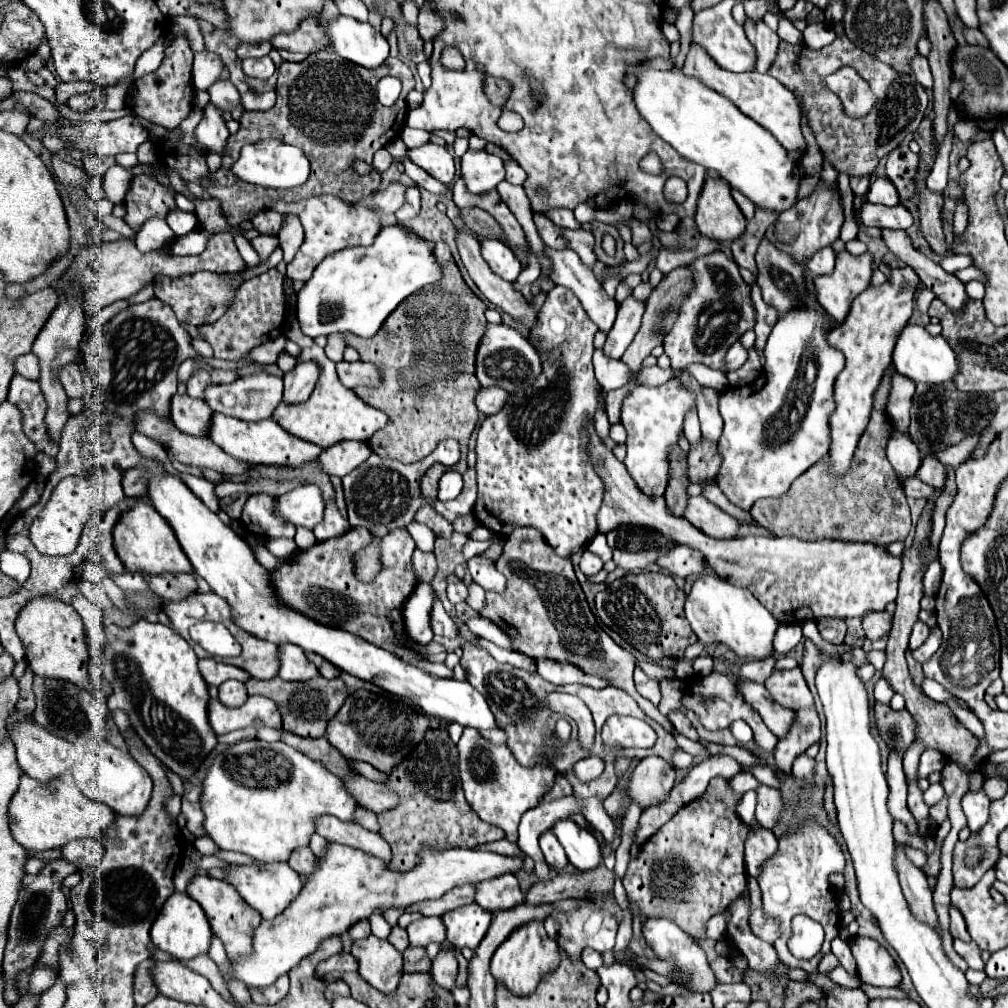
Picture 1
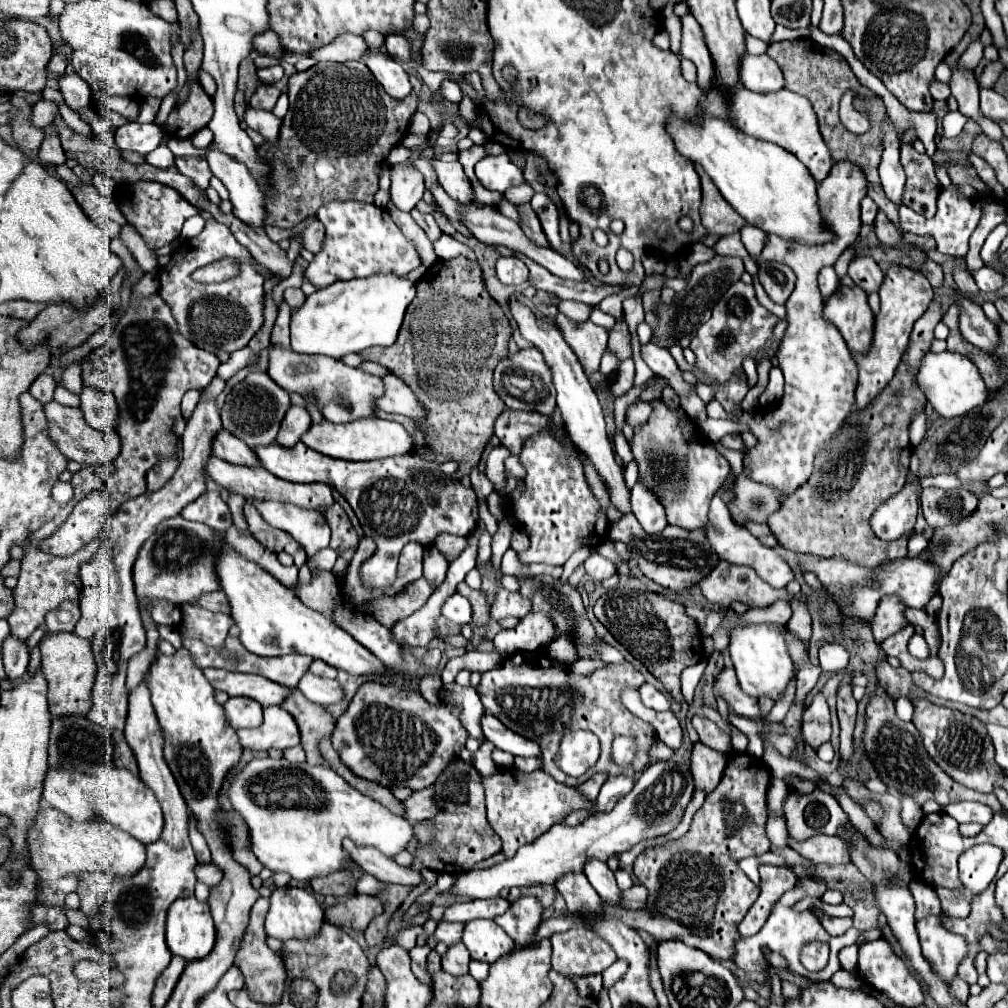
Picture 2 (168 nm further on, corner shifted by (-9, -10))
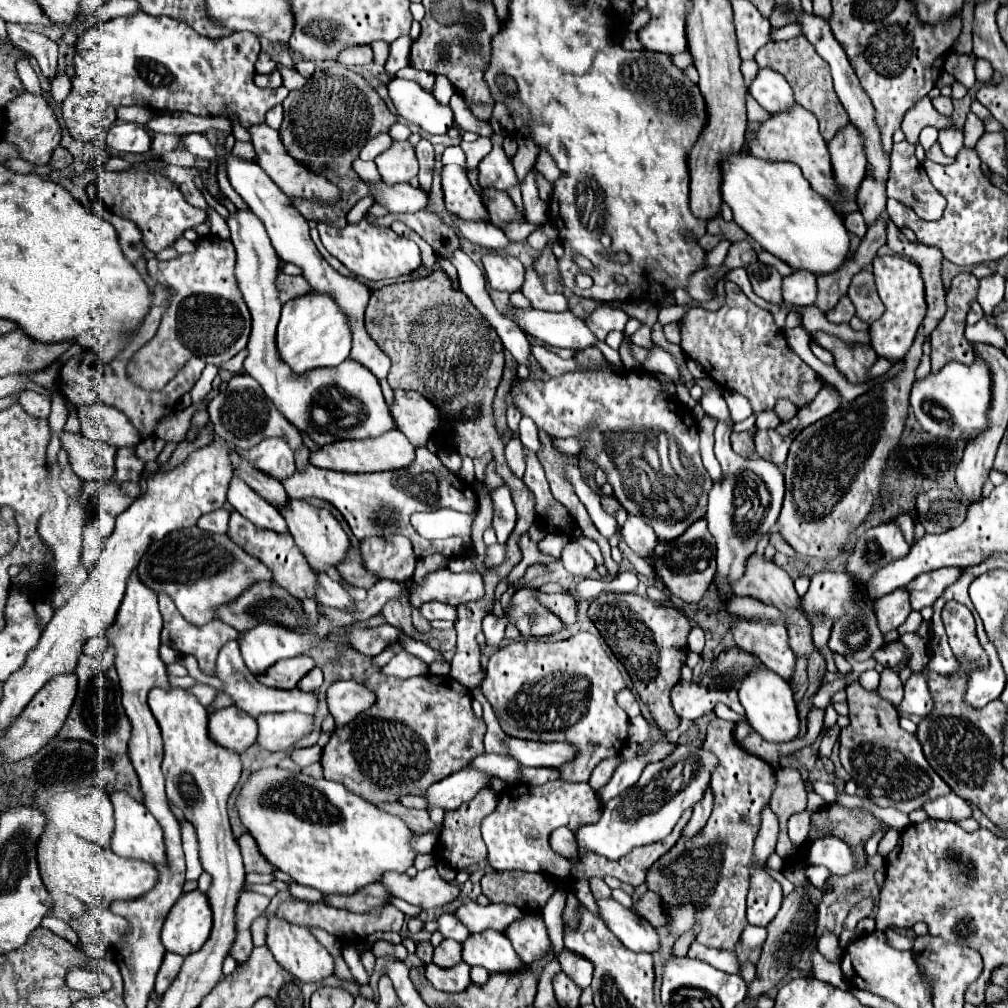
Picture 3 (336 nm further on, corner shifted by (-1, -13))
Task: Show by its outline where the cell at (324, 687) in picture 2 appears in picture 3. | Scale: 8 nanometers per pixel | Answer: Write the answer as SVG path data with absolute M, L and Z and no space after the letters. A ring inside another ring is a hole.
M338 680L326 690L326 704L336 720L336 726L348 724L356 714L364 712L376 696L364 684L352 680Z

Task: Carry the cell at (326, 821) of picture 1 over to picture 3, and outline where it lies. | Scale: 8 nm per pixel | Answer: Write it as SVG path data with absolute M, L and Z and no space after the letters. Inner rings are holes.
M436 866L418 872L414 878L400 872L384 872L380 882L392 896L398 896L424 910L444 906L460 894L460 888L456 884L450 884L440 878Z

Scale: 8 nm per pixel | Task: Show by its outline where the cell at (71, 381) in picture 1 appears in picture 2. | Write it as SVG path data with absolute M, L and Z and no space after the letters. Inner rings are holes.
M84 387L80 395L80 409L86 423L96 431L116 431L116 399L96 387Z

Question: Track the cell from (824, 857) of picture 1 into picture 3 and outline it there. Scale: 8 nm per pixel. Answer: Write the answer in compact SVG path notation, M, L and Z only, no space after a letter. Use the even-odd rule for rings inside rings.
M812 950L810 952L810 962L812 962L812 974L814 978L822 980L822 982L828 982L840 990L848 990L848 980L844 978L842 970L840 970L840 964L834 964L834 962L828 962L818 950Z

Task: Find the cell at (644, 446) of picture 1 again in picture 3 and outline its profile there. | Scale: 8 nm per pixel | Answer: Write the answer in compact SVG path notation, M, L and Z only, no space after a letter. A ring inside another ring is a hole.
M630 514L628 520L624 522L622 534L626 544L642 558L648 558L652 554L658 540L652 526L648 526L648 522L642 516L634 516L634 514Z

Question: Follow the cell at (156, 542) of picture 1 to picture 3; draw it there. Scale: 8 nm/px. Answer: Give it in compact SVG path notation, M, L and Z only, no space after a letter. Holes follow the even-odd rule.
M198 526L176 530L162 540L152 542L144 552L136 572L144 586L156 594L168 594L180 614L192 624L208 624L214 620L214 606L240 596L246 586L254 584L252 578L256 578L256 582L272 580L272 570L266 564L256 562L256 558L250 554L244 554L244 550L232 542L228 534L206 532Z

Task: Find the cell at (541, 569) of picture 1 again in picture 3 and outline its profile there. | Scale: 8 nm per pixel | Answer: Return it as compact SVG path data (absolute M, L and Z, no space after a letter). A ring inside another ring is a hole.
M500 486L492 492L492 502L494 502L494 530L498 536L498 542L508 542L514 524L516 524L516 508L510 496L508 486Z

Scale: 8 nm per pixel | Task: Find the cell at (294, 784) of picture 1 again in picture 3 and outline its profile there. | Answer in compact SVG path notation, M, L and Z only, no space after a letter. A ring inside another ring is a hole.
M278 766L262 768L250 774L236 800L240 822L248 828L258 844L260 854L278 870L290 874L298 884L312 886L322 894L354 894L370 882L378 882L384 872L406 872L414 864L416 852L408 846L412 832L404 822L358 794L348 792L342 784L316 780L302 772L282 770Z

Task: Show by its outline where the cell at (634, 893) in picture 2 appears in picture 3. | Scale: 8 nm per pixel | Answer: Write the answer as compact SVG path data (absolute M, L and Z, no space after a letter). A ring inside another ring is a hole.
M650 890L634 904L634 912L654 928L664 926L664 914L660 914L660 898L656 898L656 894L652 894Z

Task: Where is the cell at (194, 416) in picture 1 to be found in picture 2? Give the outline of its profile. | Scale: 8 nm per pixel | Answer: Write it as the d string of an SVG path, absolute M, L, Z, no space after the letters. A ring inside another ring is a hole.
M224 429L212 441L212 455L228 461L232 465L248 465L248 467L254 467L254 465L258 467L260 465L254 449L244 445L238 437L234 437L232 433L228 433Z

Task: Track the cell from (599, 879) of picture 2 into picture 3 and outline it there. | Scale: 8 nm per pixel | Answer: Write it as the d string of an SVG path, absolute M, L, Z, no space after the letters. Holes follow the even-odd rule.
M612 896L596 900L600 918L612 930L612 934L634 952L654 952L658 950L658 934L656 930L642 922L630 908L616 902Z

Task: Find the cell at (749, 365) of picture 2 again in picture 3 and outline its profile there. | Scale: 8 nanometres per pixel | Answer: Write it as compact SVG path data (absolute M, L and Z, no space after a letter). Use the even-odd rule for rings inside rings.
M726 392L725 400L731 419L734 423L741 422L753 414L750 402L746 397L737 392Z

